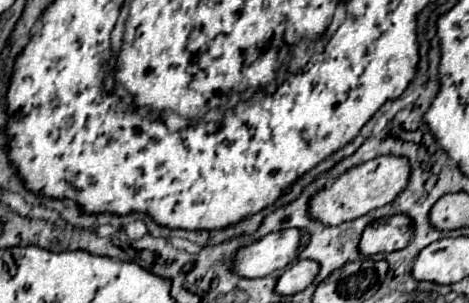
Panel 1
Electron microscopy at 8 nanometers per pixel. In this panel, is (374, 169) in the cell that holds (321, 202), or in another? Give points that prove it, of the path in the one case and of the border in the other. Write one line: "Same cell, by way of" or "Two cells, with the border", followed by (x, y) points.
Same cell, by way of (346, 187)

